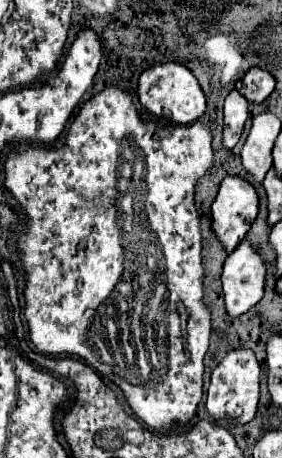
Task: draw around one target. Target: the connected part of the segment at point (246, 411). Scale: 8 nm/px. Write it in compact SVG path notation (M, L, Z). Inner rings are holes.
M244 349L230 351L212 371L212 381L208 387L208 401L206 401L210 419L228 421L236 425L250 423L256 417L258 409L258 381L260 381L260 365L254 353Z

